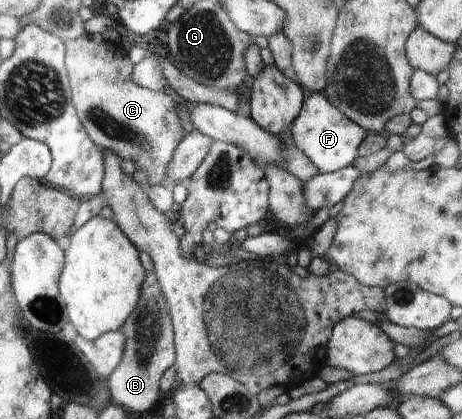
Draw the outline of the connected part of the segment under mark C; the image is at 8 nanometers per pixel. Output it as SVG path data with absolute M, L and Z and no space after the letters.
M87 34L65 43L71 99L92 142L103 151L116 153L123 161L132 161L137 169L146 170L150 185L160 185L166 179L178 143L184 139L176 99L162 90L154 92L133 83L134 66L120 44L107 39L96 43Z

